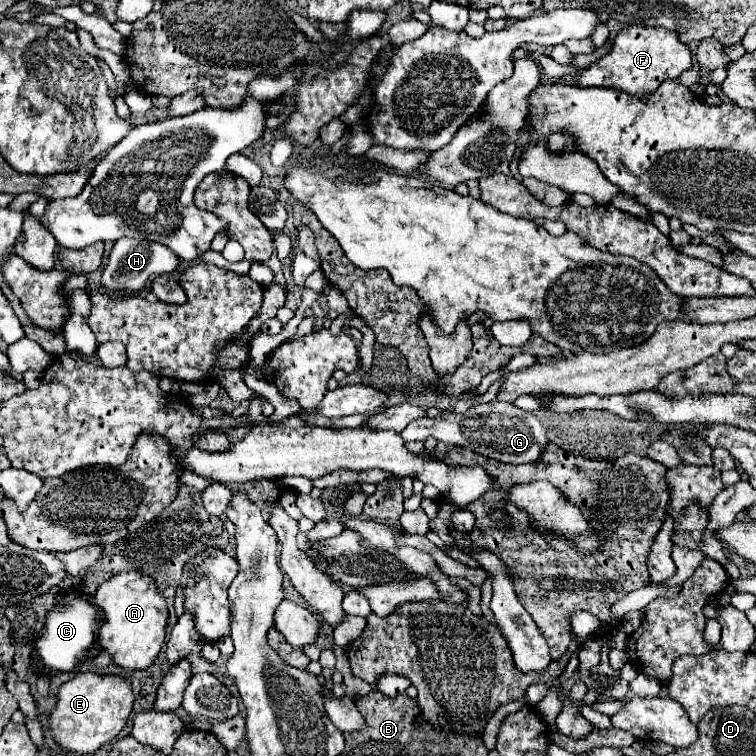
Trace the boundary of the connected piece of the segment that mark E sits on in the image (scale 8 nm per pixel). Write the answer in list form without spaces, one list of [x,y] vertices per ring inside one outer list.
[[[92,671],[78,673],[58,691],[58,703],[50,715],[54,741],[70,753],[94,753],[104,743],[112,741],[126,725],[134,705],[130,681],[120,675],[98,675]]]

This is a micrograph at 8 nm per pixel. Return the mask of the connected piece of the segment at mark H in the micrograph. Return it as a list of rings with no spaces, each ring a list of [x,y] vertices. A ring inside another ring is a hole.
[[[118,239],[114,243],[114,249],[108,257],[108,265],[102,271],[102,287],[108,291],[126,291],[126,293],[138,293],[148,287],[148,283],[162,275],[162,273],[174,273],[180,267],[180,259],[176,253],[168,251],[168,247],[160,243],[152,243],[148,239]]]

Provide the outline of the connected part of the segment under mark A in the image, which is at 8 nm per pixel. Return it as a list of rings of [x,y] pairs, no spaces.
[[[130,569],[104,581],[96,591],[94,603],[104,611],[104,623],[98,633],[100,645],[112,655],[114,663],[130,671],[146,669],[154,663],[162,649],[168,623],[168,607],[156,583],[148,579],[148,575],[140,575],[140,571]]]

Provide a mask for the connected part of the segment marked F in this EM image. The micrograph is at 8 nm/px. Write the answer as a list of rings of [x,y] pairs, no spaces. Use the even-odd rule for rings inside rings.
[[[632,25],[622,29],[616,39],[612,51],[586,67],[576,79],[574,85],[578,87],[612,87],[624,91],[628,95],[644,97],[654,93],[658,85],[666,79],[678,79],[678,75],[692,67],[692,55],[688,45],[680,43],[678,35],[660,27],[640,27]]]

